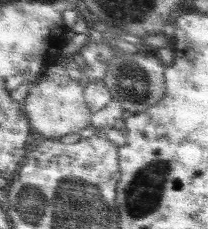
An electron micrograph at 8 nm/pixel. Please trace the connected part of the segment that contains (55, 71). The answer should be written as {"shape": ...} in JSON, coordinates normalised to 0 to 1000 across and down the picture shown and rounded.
{"shape":[[[269,271],[221,306],[226,332],[139,393],[106,445],[154,568],[212,585],[231,607],[279,607],[317,585],[380,581],[433,550],[442,498],[399,424],[399,376],[341,349],[313,271]]]}

